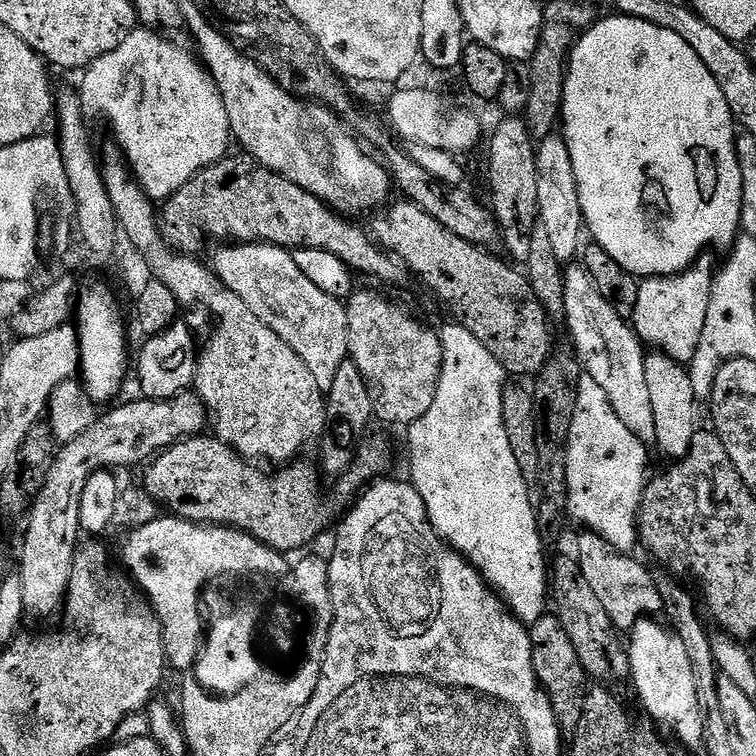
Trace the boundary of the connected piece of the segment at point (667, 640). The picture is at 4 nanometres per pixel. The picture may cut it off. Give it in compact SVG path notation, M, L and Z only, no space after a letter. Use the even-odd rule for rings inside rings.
M645 618L630 629L629 636L632 637L626 640L632 671L630 684L636 687L636 696L648 711L653 725L661 724L656 726L665 733L673 732L686 747L699 749L704 743L704 719L698 706L694 670L690 670L690 658L686 658L686 646L682 646L675 632L656 622L655 619Z

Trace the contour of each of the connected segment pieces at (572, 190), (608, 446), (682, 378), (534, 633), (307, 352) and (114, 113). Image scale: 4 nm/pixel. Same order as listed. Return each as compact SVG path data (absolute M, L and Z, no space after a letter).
M553 134L545 140L539 141L536 150L536 169L538 170L538 212L539 227L548 239L547 251L552 252L562 262L577 259L581 251L580 239L586 236L586 225L580 195L578 194L578 182L574 178L574 162L570 162L570 150L563 135Z
M581 375L580 385L578 386L578 406L574 406L574 422L570 422L570 438L568 439L568 449L566 450L566 486L568 487L568 515L574 521L577 520L581 525L581 529L587 530L593 536L600 537L609 548L621 553L628 554L633 550L632 547L637 547L638 544L638 517L640 515L640 500L644 496L646 487L646 475L644 471L648 468L648 452L649 445L643 444L638 437L632 433L625 424L622 418L618 418L618 414L614 414L614 408L610 406L610 400L606 398L602 388L598 386L598 382L594 382L594 378Z
M657 351L645 355L644 361L646 386L650 390L650 406L654 410L655 447L661 448L669 456L669 461L675 462L682 459L690 450L690 442L698 431L696 395L690 386L687 367L680 365L676 360L671 360L663 352Z
M546 614L538 622L530 626L528 633L532 643L532 661L534 662L534 674L536 683L543 688L550 706L556 715L556 721L560 727L560 739L570 742L576 737L578 722L586 714L584 708L584 680L586 673L578 654L574 650L574 642L566 634L562 622L555 615Z
M233 244L220 246L216 257L210 260L210 267L221 282L226 285L246 306L250 306L250 314L258 314L302 362L306 362L306 370L314 374L314 382L318 382L321 392L327 393L334 386L334 374L338 374L338 366L349 359L348 354L348 310L339 299L328 297L318 290L298 268L293 253L287 248L279 248L273 244Z
M137 27L118 50L102 54L89 68L83 69L84 88L80 101L84 114L89 118L101 116L112 123L115 143L119 144L124 159L136 177L140 188L153 200L169 200L175 192L182 190L186 182L229 155L228 144L233 143L230 118L226 118L226 106L220 92L212 83L203 63L184 48L171 44L159 31Z

